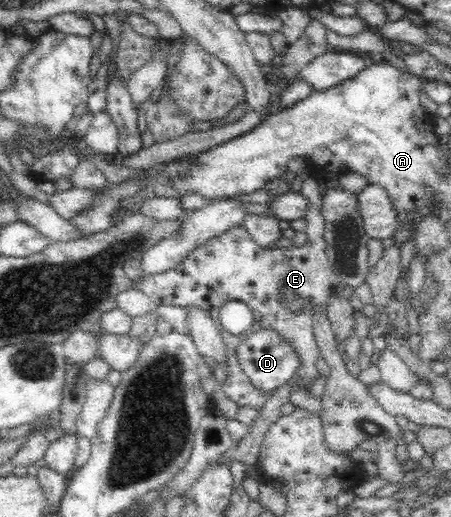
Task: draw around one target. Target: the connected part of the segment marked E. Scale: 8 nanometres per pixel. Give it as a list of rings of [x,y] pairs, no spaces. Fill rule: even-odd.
[[[314,176],[305,177],[302,181],[303,196],[308,198],[308,211],[305,217],[307,239],[302,246],[261,248],[241,224],[229,227],[223,234],[207,239],[201,246],[189,251],[189,254],[173,268],[163,270],[159,274],[143,275],[134,281],[135,289],[143,292],[158,306],[195,306],[201,308],[202,312],[206,312],[214,321],[225,342],[229,363],[222,389],[239,407],[247,406],[259,411],[274,393],[274,390],[264,392],[255,387],[251,379],[243,373],[237,359],[237,346],[261,330],[275,330],[294,348],[300,366],[287,382],[292,388],[300,386],[306,390],[313,380],[321,376],[316,367],[321,352],[313,333],[315,314],[327,312],[331,294],[338,298],[343,296],[346,284],[334,273],[326,255],[326,242],[323,238],[324,216],[321,214],[323,191],[320,190]],[[231,300],[247,304],[254,317],[253,325],[245,333],[237,336],[226,332],[220,322],[221,306]]]

